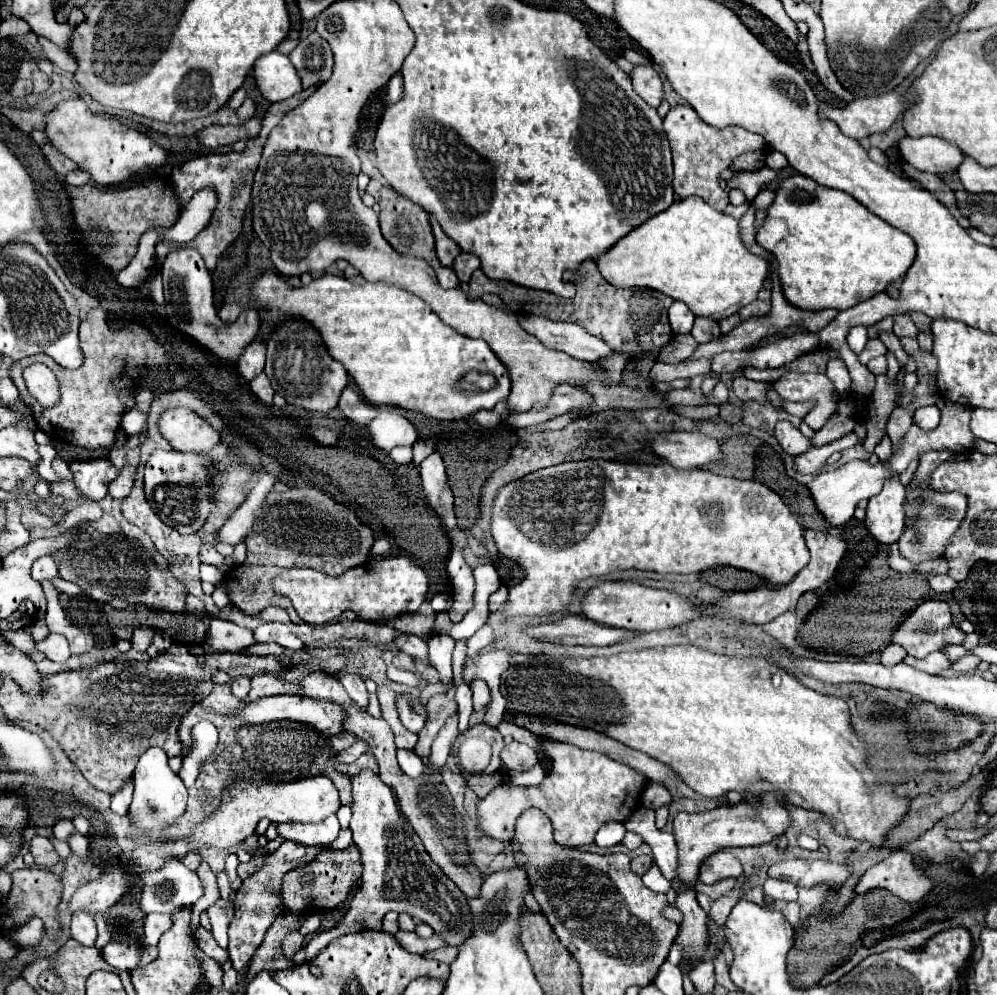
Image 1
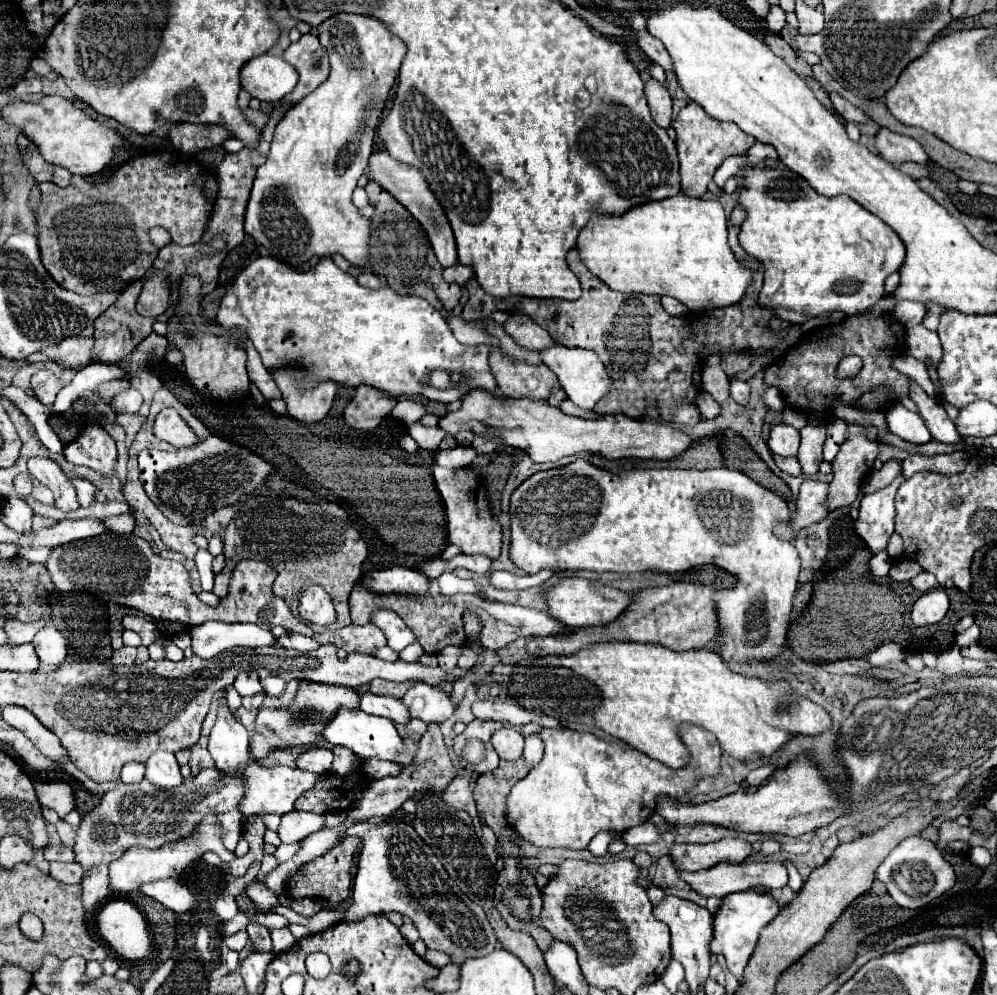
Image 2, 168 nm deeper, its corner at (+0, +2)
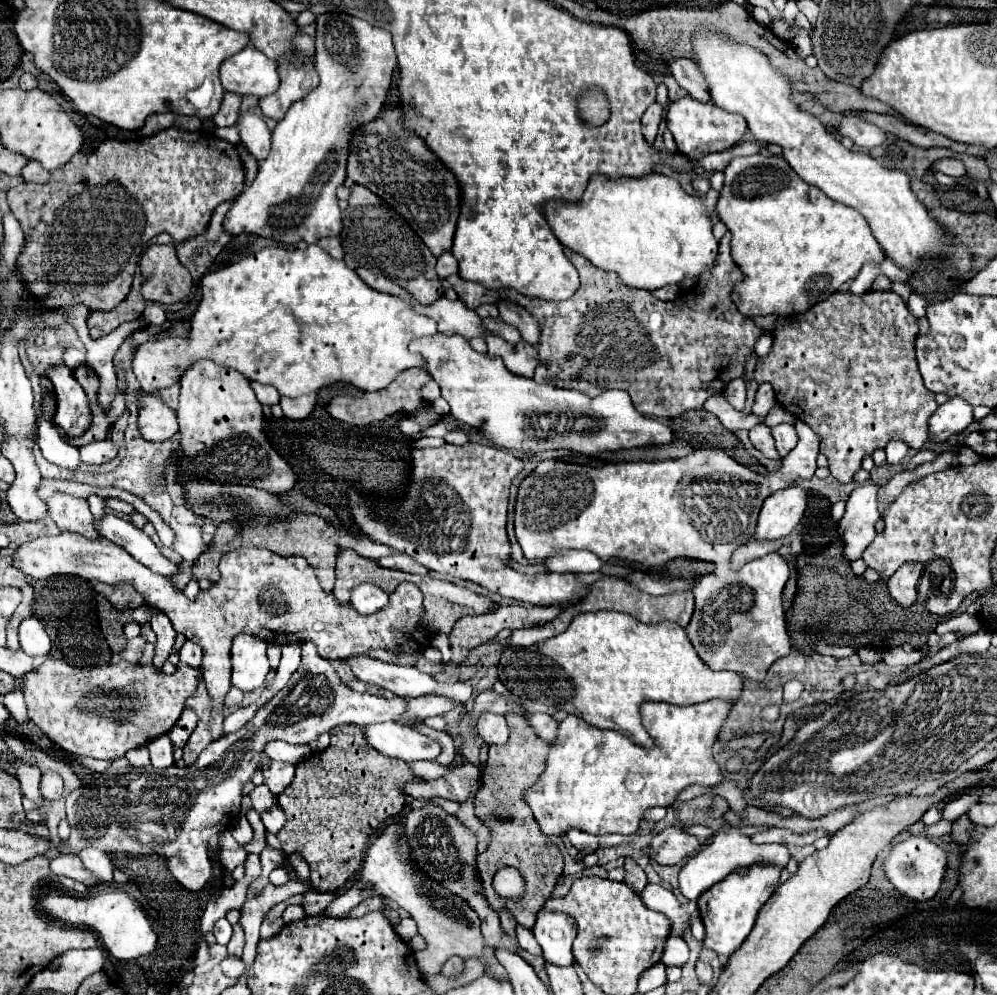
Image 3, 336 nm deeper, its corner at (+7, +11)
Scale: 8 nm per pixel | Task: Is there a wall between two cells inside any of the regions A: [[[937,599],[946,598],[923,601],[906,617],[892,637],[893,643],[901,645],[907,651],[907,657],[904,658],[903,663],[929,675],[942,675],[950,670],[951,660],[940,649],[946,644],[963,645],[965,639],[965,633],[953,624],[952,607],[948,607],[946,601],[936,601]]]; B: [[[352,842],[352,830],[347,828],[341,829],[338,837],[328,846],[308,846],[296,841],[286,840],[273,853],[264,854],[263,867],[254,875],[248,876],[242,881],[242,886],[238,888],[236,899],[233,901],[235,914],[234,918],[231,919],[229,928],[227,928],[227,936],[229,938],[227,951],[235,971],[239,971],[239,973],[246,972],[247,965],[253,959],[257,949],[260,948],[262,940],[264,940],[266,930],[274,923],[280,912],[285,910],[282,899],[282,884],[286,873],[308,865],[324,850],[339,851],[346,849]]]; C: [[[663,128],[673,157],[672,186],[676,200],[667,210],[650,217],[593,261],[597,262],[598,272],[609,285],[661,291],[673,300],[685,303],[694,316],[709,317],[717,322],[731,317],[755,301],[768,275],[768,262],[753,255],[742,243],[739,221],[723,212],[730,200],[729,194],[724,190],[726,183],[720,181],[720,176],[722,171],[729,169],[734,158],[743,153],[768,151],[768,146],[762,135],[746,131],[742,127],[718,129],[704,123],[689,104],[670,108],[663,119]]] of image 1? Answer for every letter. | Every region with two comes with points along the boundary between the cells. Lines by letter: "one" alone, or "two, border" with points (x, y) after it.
A: two, border (939, 650), (933, 650), (919, 658), (907, 656)
B: one
C: two, border (676, 198), (697, 195), (705, 202), (722, 211)

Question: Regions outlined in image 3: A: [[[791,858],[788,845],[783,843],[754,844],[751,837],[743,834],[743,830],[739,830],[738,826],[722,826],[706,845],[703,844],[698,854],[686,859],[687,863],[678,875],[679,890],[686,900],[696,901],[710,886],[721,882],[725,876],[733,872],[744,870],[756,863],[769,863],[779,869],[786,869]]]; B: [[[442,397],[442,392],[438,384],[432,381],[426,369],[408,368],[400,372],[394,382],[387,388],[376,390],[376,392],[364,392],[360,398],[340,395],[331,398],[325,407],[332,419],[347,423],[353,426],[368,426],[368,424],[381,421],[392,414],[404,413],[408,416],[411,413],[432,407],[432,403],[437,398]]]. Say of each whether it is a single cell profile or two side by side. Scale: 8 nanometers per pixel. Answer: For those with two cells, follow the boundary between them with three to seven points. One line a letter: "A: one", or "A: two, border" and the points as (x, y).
A: one
B: two, border (432, 381), (429, 381), (420, 390), (420, 395), (431, 403)

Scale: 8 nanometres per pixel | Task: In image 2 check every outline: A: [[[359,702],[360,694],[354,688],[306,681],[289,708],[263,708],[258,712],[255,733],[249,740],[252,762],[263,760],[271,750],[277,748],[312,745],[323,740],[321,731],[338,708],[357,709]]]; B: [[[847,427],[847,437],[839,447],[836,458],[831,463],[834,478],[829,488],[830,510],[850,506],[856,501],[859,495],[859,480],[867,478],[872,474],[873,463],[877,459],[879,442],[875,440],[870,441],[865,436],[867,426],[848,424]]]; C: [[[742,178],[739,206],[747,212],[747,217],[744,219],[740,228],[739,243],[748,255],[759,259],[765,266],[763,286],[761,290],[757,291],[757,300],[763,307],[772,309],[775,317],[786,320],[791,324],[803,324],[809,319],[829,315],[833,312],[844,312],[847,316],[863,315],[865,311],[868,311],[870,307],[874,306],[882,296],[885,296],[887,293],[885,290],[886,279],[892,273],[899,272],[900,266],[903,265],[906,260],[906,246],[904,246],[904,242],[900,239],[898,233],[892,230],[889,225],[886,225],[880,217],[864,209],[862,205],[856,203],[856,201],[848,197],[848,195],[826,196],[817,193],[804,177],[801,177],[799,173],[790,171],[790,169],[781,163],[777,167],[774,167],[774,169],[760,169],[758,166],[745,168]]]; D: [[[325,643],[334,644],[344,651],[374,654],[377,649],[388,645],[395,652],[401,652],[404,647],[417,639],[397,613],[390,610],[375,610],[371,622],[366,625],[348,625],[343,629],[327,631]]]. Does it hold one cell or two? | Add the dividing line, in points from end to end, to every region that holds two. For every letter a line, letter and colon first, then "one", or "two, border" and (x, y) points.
A: one
B: one
C: one
D: two, border (370, 622), (373, 622), (382, 631), (387, 644)

